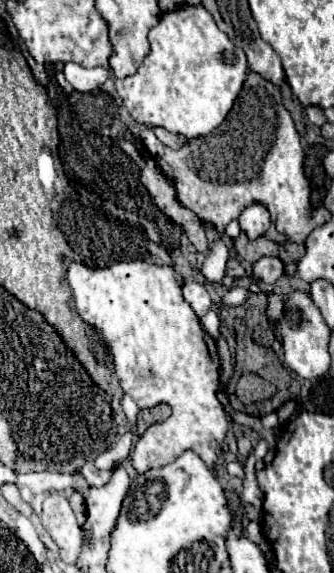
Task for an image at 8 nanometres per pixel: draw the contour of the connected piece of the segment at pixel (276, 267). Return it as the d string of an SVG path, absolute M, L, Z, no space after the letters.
M259 258L257 262L253 262L253 274L259 282L273 284L283 276L283 262L279 258Z

